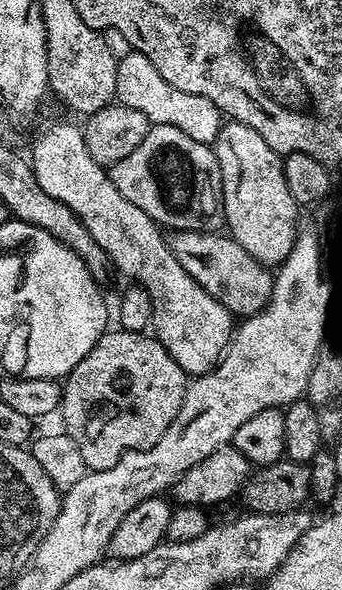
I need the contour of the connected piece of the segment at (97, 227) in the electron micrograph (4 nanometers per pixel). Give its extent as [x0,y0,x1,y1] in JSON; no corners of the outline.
[29,123,233,378]

